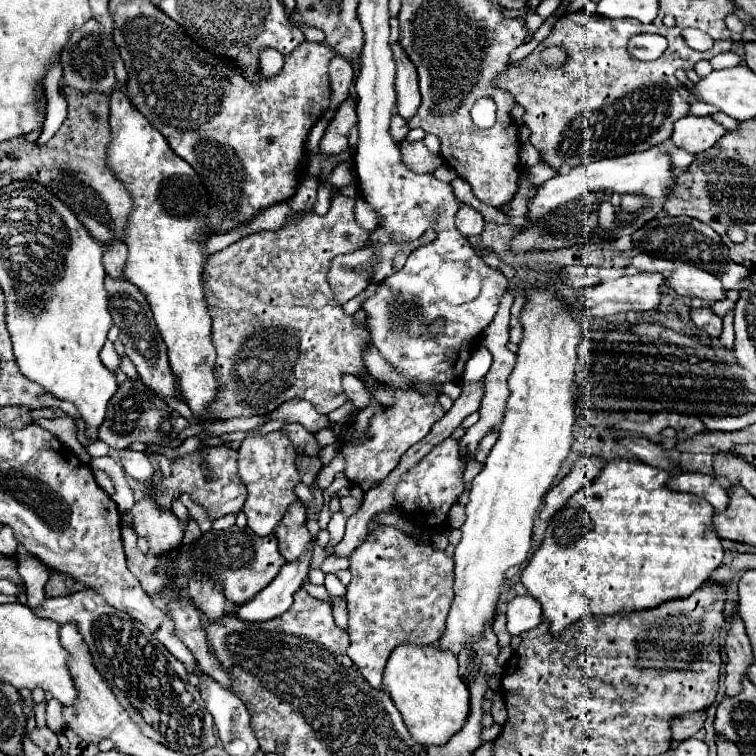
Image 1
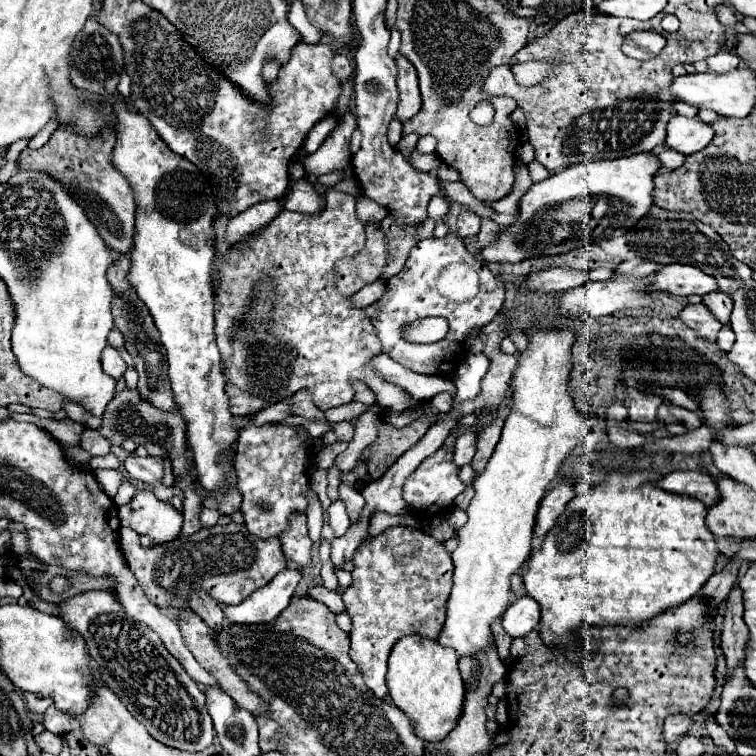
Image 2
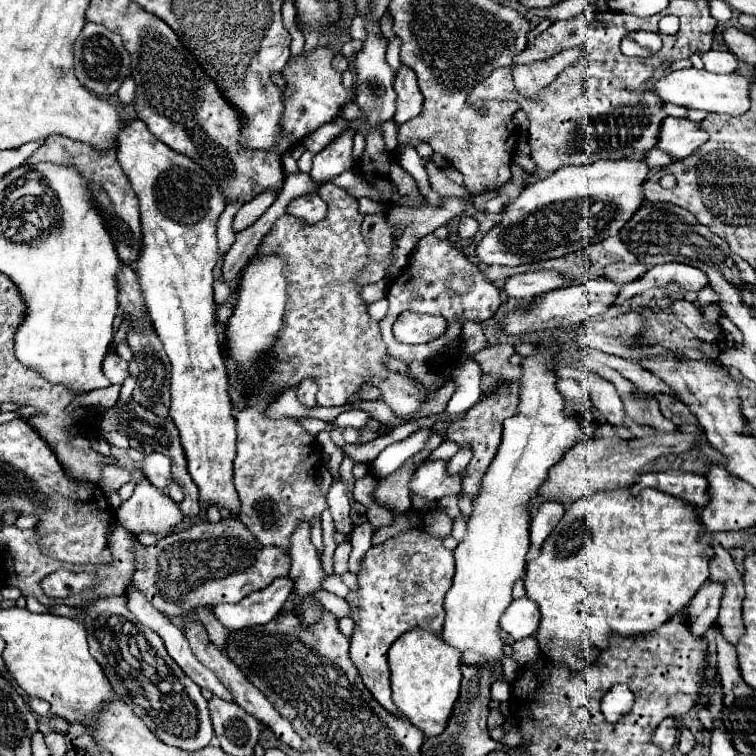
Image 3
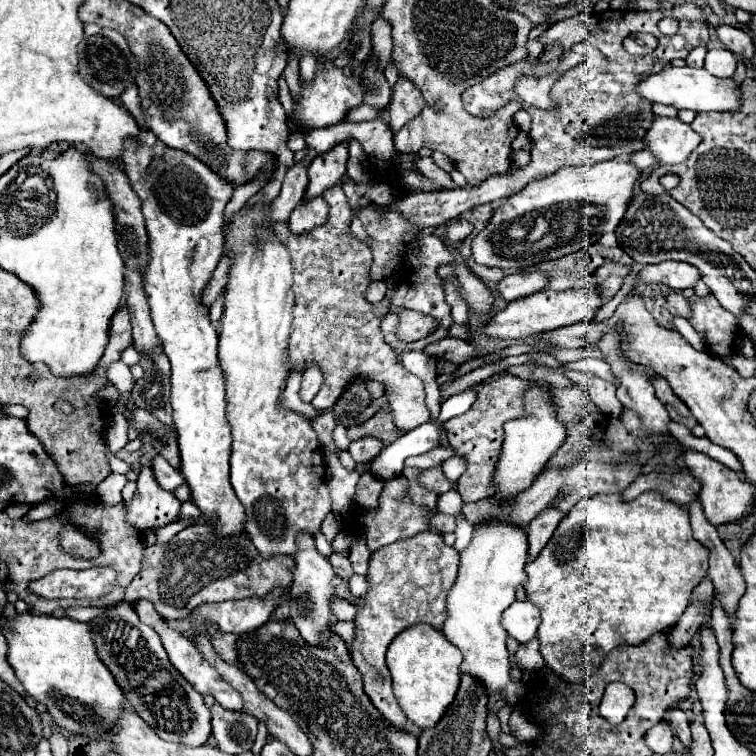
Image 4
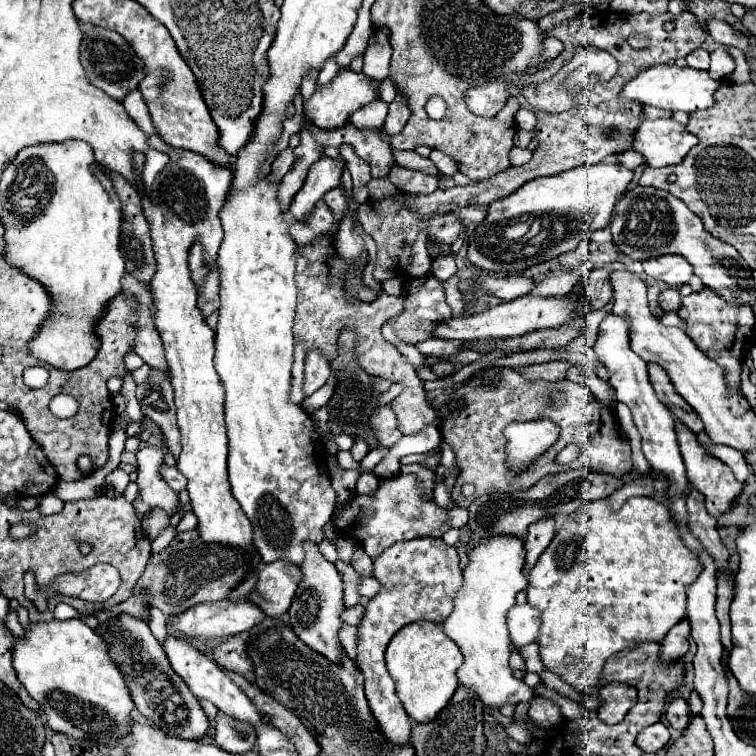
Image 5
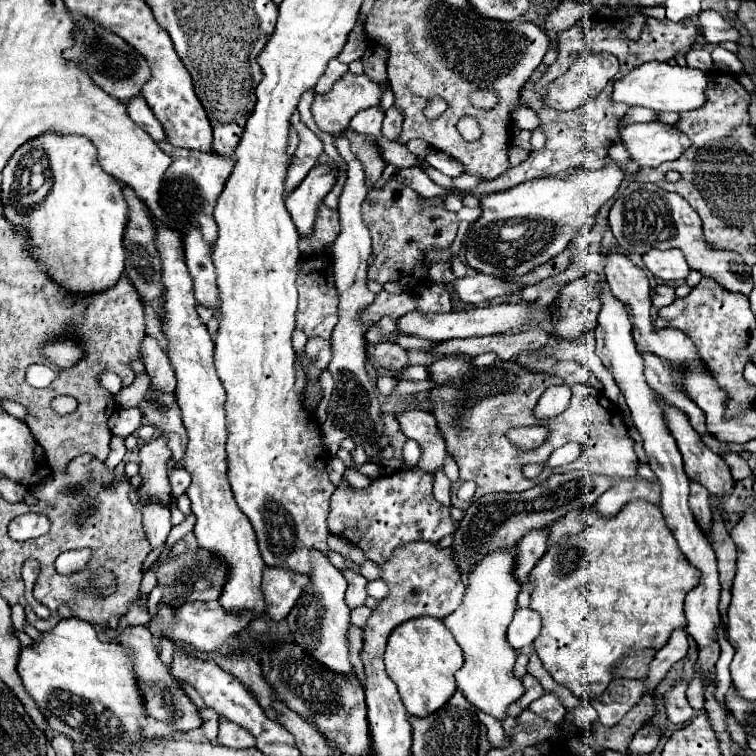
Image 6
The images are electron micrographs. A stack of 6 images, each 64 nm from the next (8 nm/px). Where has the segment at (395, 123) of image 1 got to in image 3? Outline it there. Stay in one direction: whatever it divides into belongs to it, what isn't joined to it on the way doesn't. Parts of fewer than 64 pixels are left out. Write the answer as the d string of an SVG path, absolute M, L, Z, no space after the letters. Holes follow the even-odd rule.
M388 120L388 124L384 122L382 124L382 132L384 132L384 142L386 142L386 148L396 148L398 146L398 126L394 120Z

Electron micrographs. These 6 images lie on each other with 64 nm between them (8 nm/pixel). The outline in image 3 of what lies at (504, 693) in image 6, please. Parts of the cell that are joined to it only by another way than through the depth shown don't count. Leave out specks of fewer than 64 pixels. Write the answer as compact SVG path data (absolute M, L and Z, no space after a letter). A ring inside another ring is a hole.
M554 342L536 346L536 352L526 356L522 362L522 378L520 378L520 402L518 412L512 418L504 420L504 432L502 432L502 444L498 446L498 452L488 468L488 474L482 478L482 486L478 496L472 502L472 516L468 518L468 530L464 540L454 550L456 560L456 574L454 584L446 594L444 610L446 610L446 622L442 630L442 640L454 648L460 650L464 664L500 664L500 658L504 654L504 644L498 634L500 628L500 616L512 602L512 586L518 578L524 576L526 566L526 554L530 550L530 502L536 498L536 490L540 488L542 480L548 478L548 472L554 464L558 464L566 450L570 450L574 444L582 442L586 436L586 428L582 426L582 420L578 416L568 416L564 412L564 396L558 392L556 382L558 376L550 368L550 362L558 354L558 346Z

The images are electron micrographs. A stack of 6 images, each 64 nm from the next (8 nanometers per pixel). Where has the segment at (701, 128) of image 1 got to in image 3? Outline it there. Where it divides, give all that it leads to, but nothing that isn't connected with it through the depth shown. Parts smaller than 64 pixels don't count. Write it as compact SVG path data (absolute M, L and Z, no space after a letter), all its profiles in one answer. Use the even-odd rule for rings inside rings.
M668 116L660 128L658 148L674 154L678 160L690 156L696 148L700 148L708 140L708 134L700 128L698 122L688 118L672 118Z

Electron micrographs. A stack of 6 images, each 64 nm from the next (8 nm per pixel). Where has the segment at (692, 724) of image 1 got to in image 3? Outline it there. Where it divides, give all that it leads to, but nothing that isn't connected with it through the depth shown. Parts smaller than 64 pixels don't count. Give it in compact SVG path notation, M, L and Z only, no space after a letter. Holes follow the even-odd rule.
M666 718L660 722L660 726L656 728L654 732L654 744L660 746L662 750L670 750L674 744L676 744L676 736L678 736L678 730L682 728L682 724L678 722L678 718Z

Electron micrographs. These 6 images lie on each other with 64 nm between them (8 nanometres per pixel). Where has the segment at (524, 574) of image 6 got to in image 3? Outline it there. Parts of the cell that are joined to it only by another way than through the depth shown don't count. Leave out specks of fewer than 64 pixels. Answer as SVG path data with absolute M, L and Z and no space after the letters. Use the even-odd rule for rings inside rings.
M546 500L544 504L540 504L540 508L536 508L532 522L530 522L532 546L540 548L544 544L544 540L548 538L552 528L558 524L562 514L564 514L564 504L556 502L556 500Z

